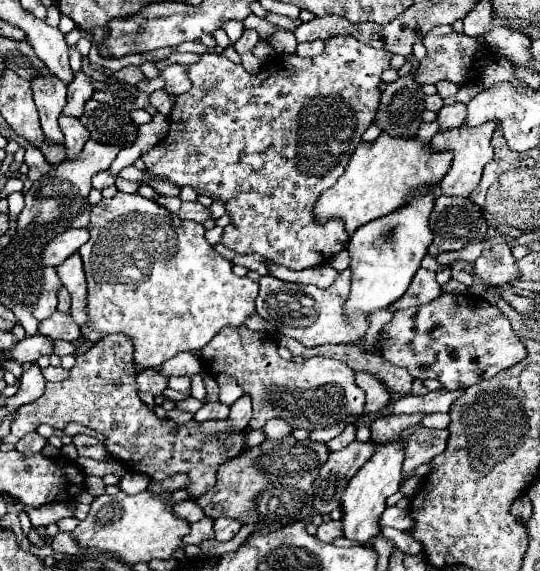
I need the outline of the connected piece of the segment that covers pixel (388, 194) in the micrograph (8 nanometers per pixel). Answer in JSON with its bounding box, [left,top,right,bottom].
[313,133,453,235]

